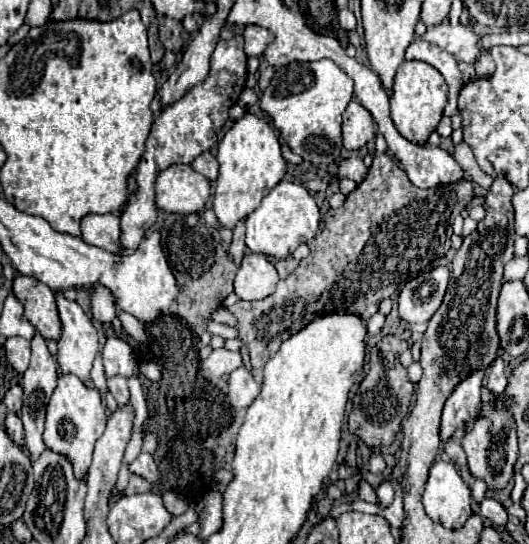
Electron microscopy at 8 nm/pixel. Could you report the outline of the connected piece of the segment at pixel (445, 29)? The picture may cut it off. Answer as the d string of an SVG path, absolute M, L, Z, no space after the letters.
M444 21L436 27L430 27L422 35L422 39L446 49L456 57L456 61L464 61L464 63L476 63L480 55L488 51L480 47L480 33L476 33L470 25L462 25L462 23L450 25L448 21Z

